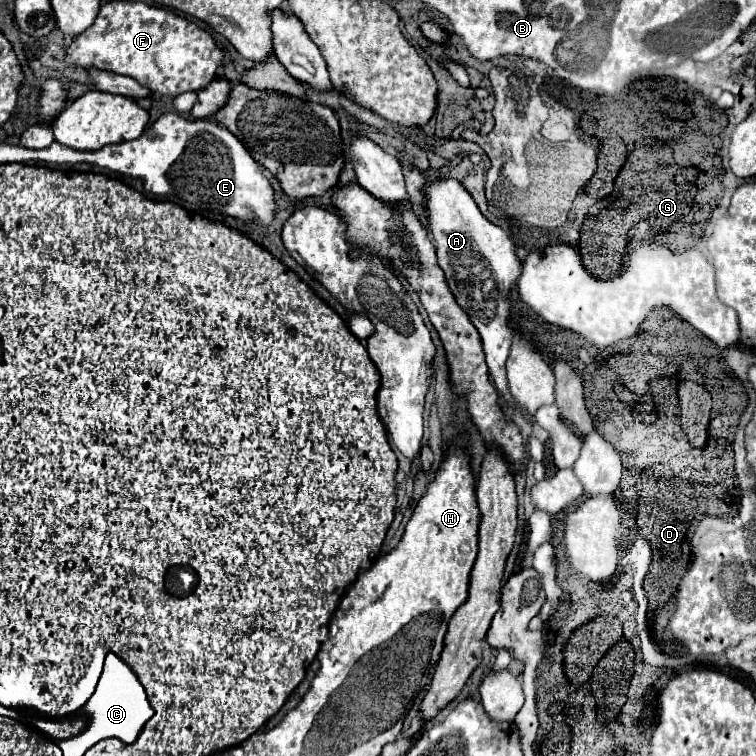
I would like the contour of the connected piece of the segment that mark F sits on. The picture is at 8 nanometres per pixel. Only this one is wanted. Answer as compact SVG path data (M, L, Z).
M108 1L100 7L96 21L66 47L64 63L126 75L160 95L180 95L206 87L216 77L222 57L210 33L168 9L140 1Z

